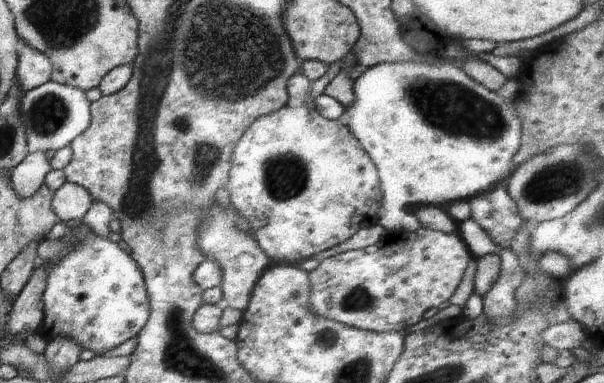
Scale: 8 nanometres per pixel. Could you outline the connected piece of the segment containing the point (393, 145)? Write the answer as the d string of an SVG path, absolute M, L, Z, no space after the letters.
M405 62L405 63L386 63L368 68L360 77L354 81L354 94L356 100L348 109L349 118L346 126L356 137L361 147L368 153L368 156L375 164L378 171L380 188L382 193L381 206L379 208L378 224L388 231L396 230L396 224L400 220L400 214L404 212L414 213L415 209L422 205L437 205L458 202L458 200L470 200L480 193L492 189L501 181L508 180L511 172L514 170L515 154L519 151L521 145L521 125L522 121L517 108L511 99L504 98L494 91L484 88L481 84L475 83L461 68L451 66L450 64L441 64L436 66L428 62Z

